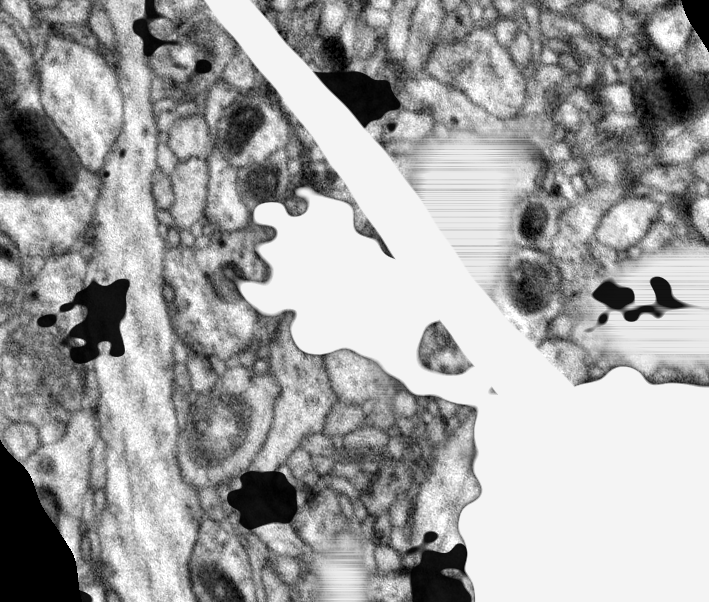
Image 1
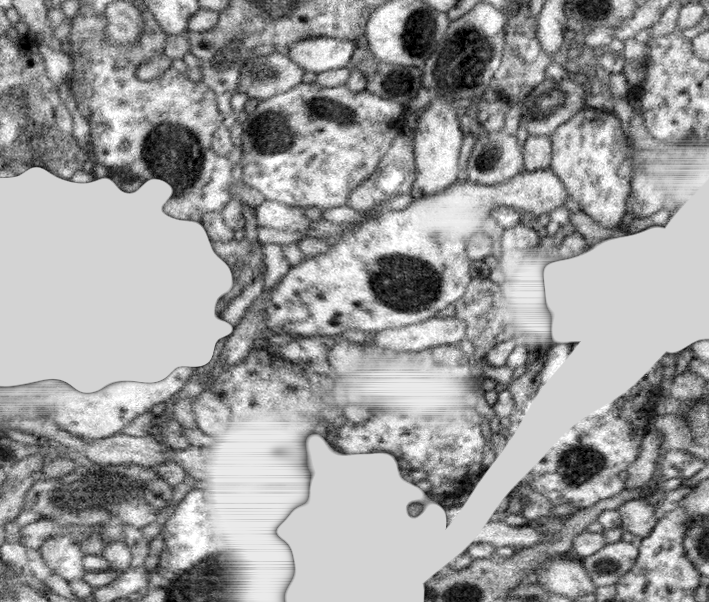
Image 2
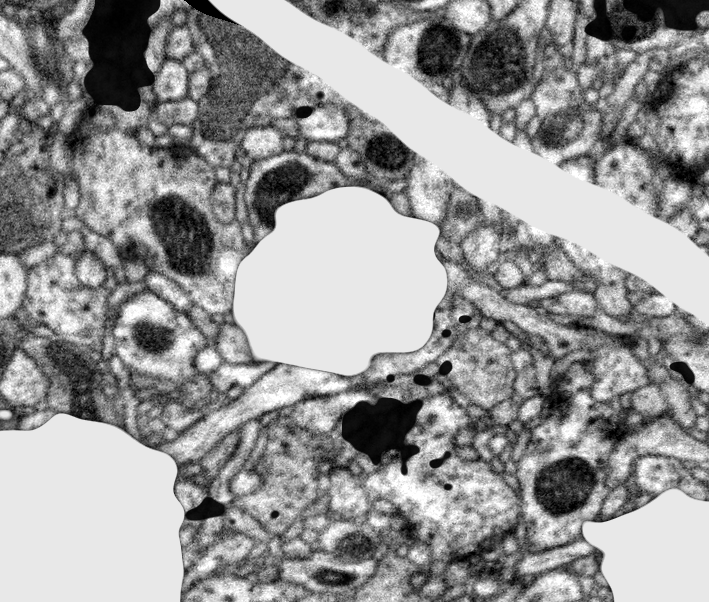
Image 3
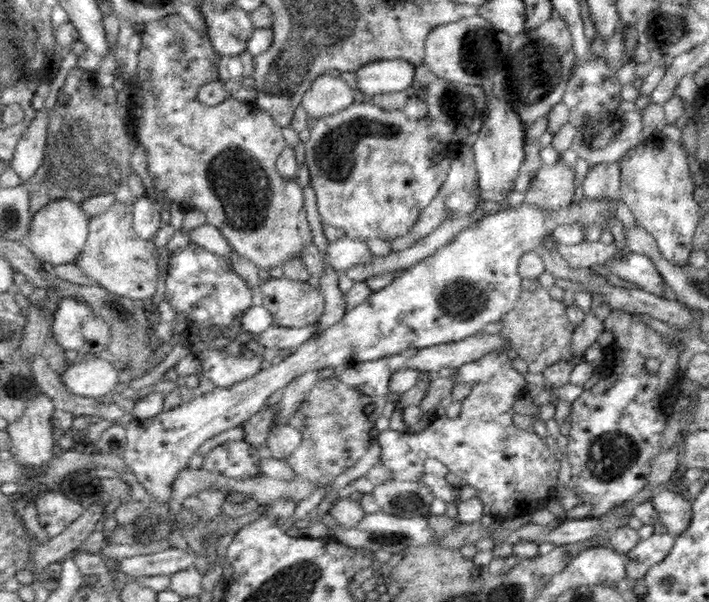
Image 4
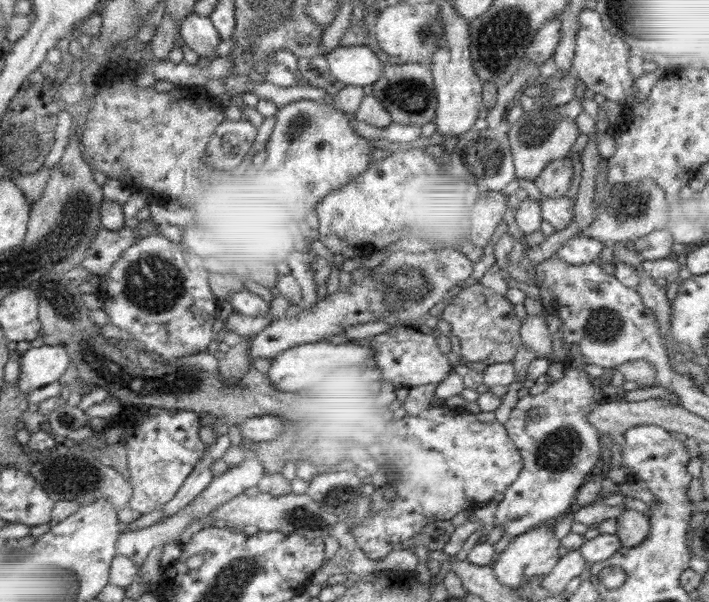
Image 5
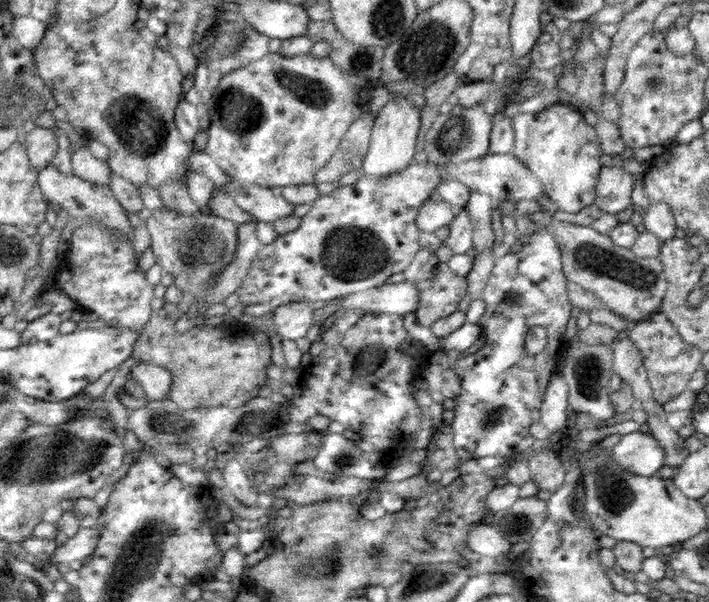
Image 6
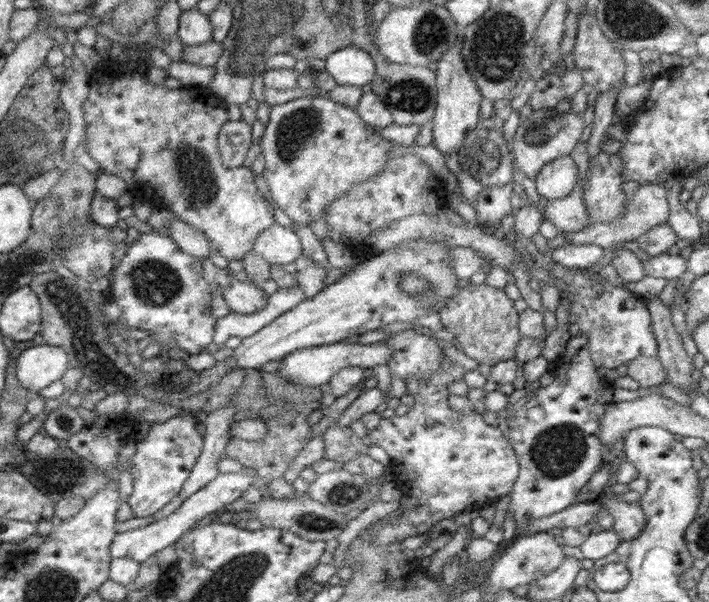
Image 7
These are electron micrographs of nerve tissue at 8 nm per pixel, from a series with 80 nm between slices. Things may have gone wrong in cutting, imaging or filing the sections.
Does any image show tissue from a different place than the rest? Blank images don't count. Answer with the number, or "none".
1

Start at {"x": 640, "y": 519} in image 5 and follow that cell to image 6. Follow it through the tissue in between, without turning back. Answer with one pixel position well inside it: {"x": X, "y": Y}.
{"x": 547, "y": 472}

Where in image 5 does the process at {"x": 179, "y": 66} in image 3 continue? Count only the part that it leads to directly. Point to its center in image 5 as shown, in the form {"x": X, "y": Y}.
{"x": 198, "y": 34}

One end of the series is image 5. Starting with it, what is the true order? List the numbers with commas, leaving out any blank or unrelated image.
5, 7, 3, 4, 2, 6

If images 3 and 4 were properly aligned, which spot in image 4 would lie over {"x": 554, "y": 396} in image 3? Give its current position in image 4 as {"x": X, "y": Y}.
{"x": 606, "y": 363}

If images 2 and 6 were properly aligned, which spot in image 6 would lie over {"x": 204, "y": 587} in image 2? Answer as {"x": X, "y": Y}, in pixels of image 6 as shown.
{"x": 138, "y": 549}

